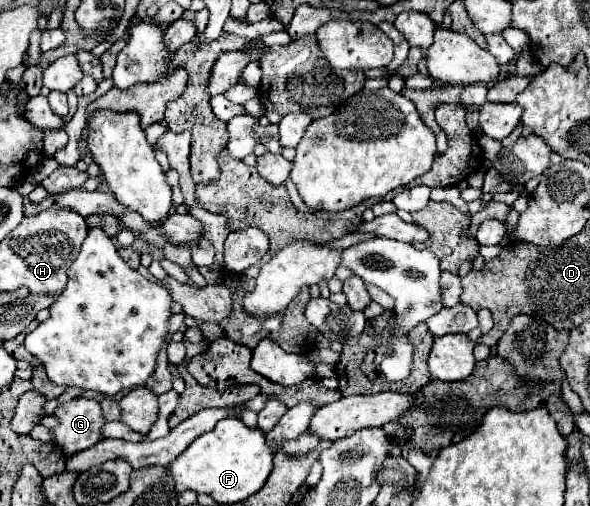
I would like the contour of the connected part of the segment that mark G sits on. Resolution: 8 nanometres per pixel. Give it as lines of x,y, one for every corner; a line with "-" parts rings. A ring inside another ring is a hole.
75,398
55,408
55,416
59,418
59,426
53,428
53,436
63,454
71,456
81,450
97,444
103,428
103,418
99,410
99,402
87,398

